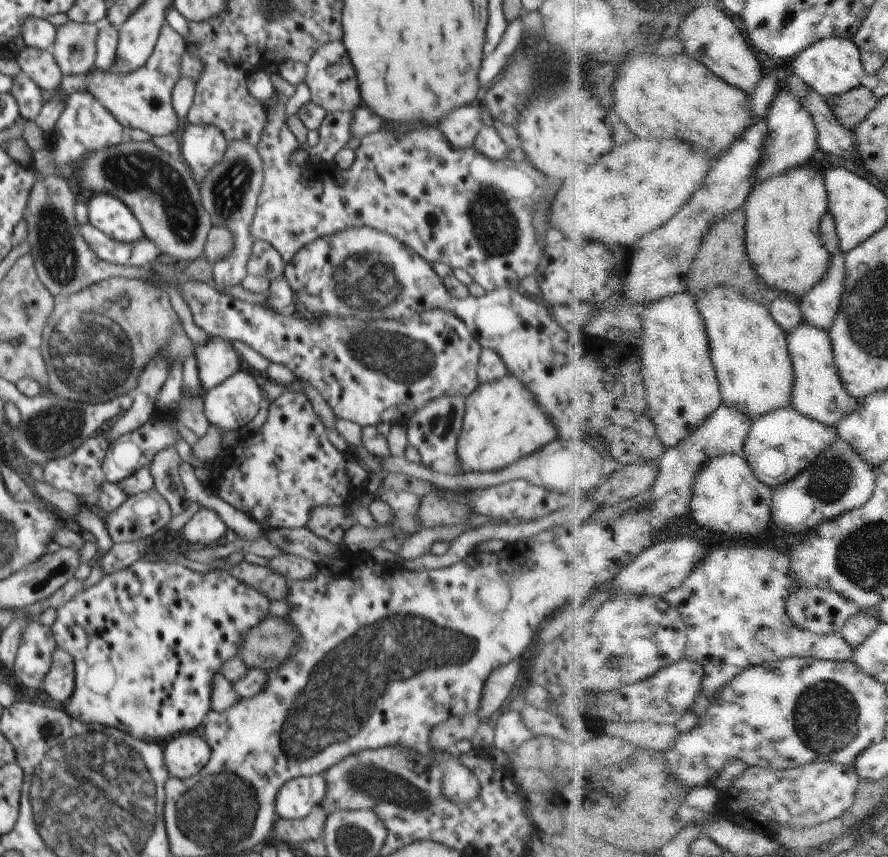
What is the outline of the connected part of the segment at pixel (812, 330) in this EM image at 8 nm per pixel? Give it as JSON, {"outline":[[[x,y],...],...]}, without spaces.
{"outline":[[[804,319],[794,332],[790,332],[789,348],[796,369],[797,386],[794,388],[792,404],[798,412],[836,427],[842,420],[846,420],[852,412],[858,410],[860,402],[846,390],[836,364],[830,331],[816,328]]]}

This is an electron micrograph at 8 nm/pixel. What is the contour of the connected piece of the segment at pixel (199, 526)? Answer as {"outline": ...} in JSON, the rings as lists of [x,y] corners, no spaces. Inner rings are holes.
{"outline":[[[200,508],[182,528],[182,534],[190,544],[207,547],[225,536],[227,527],[214,510]]]}

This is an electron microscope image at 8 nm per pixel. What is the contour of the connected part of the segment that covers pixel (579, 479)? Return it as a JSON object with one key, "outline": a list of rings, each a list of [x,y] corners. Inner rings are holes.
{"outline":[[[559,438],[554,439],[548,445],[544,445],[539,451],[534,452],[528,457],[521,458],[515,464],[511,464],[507,468],[496,472],[469,472],[460,475],[448,475],[439,472],[434,472],[424,465],[419,465],[410,462],[404,455],[402,456],[388,456],[384,460],[374,458],[372,454],[366,451],[364,446],[356,448],[350,446],[350,452],[353,453],[359,461],[365,462],[369,473],[382,474],[383,480],[388,472],[403,473],[407,477],[418,478],[430,482],[449,494],[456,492],[456,490],[471,491],[482,488],[493,488],[499,484],[510,482],[510,480],[526,480],[533,484],[538,484],[539,487],[550,486],[552,484],[560,483],[572,489],[580,489],[588,487],[603,477],[603,470],[605,468],[605,456],[596,450],[588,441],[568,441]]]}

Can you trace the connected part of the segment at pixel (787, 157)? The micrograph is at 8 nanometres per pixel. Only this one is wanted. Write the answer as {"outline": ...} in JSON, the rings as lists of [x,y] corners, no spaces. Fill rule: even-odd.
{"outline":[[[791,89],[781,90],[767,120],[769,124],[768,148],[764,152],[762,168],[758,170],[758,176],[756,176],[756,185],[762,184],[774,176],[787,174],[792,168],[808,166],[808,162],[818,154],[818,150],[822,149],[813,113],[802,104],[802,100],[798,100],[794,96]]]}

